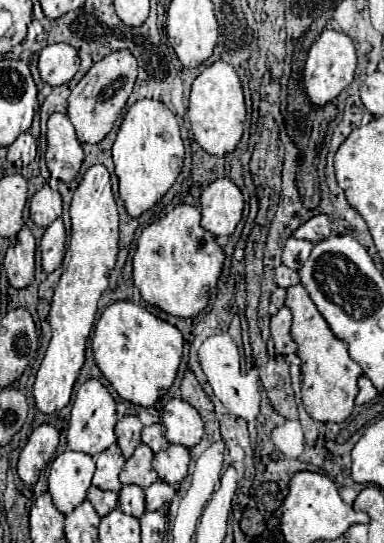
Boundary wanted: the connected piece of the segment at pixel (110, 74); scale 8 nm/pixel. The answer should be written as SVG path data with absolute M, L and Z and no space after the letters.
M119 49L115 53L107 53L107 57L97 61L85 73L85 77L71 89L67 115L75 127L81 143L99 143L101 139L105 139L105 135L113 129L121 109L125 107L125 103L131 95L135 77L137 77L135 55L127 53L127 49Z

